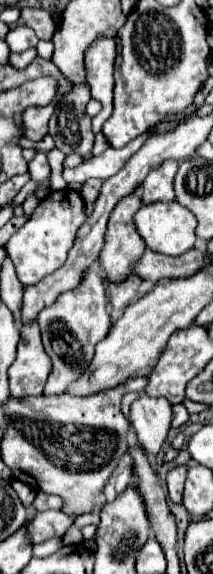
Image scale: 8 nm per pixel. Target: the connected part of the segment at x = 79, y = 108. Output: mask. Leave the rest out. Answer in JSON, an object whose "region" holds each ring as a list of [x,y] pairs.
{"region":[[[88,83],[72,85],[72,89],[56,101],[56,109],[50,117],[50,135],[54,137],[58,149],[68,153],[76,151],[84,157],[90,155],[94,135],[90,129],[90,117],[86,115],[88,101]]]}

